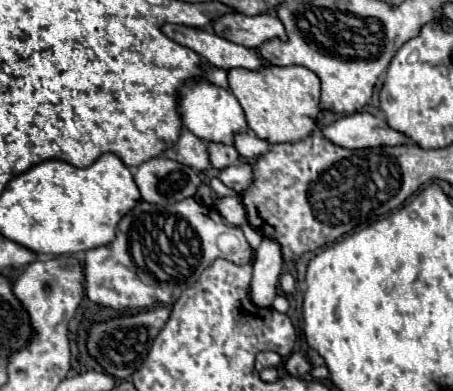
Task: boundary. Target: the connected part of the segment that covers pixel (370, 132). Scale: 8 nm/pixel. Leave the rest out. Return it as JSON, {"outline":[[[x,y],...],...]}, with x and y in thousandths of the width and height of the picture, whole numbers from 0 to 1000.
{"outline":[[[779,289],[762,294],[709,330],[713,350],[726,355],[731,366],[762,376],[762,381],[810,381],[810,376],[837,376],[837,371],[885,371],[885,361],[903,361],[898,350],[885,350],[872,330],[859,330],[850,304],[832,304],[815,289]]]}

